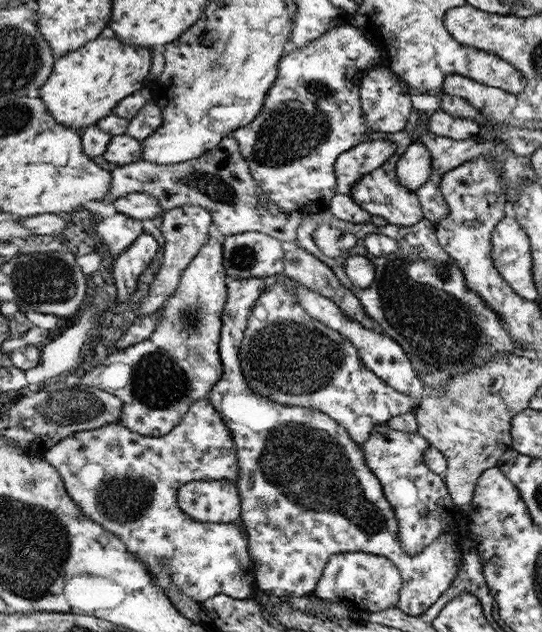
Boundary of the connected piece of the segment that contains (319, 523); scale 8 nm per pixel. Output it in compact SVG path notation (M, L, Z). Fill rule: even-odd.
M269 278L229 279L229 296L223 315L224 326L220 338L220 359L223 361L224 374L221 375L221 378L217 380L215 386L209 391L209 401L212 402L213 406L216 406L217 412L221 414L224 423L228 425L232 433L232 439L235 441L237 447L240 474L238 474L238 479L235 483L240 495L242 522L248 531L249 556L252 559L253 566L255 566L255 588L268 593L272 598L278 598L279 596L308 596L316 590L316 584L319 583L321 576L324 574L325 565L333 555L343 552L373 553L377 556L388 557L400 569L400 575L403 577L403 589L400 591L400 600L396 607L409 616L419 616L430 606L433 606L437 602L437 599L448 588L451 588L452 584L459 577L462 568L462 554L467 549L467 542L464 539L465 525L461 522L460 516L453 516L451 522L447 524L448 530L443 530L443 534L440 534L429 546L423 548L421 553L417 553L415 556L409 556L405 553L405 549L401 549L401 542L399 541L399 520L396 519L395 509L392 507L392 504L389 504L387 497L384 495L384 487L380 483L380 480L372 473L372 469L368 467L367 461L364 459L363 448L352 439L351 434L344 425L339 424L336 420L333 420L333 417L329 417L323 412L317 412L317 410L273 402L273 400L266 399L266 396L254 391L249 386L240 364L240 348L244 341L245 332L248 329L249 315L252 315L252 310L256 306L257 300L265 292L265 288L269 288L272 280Z

